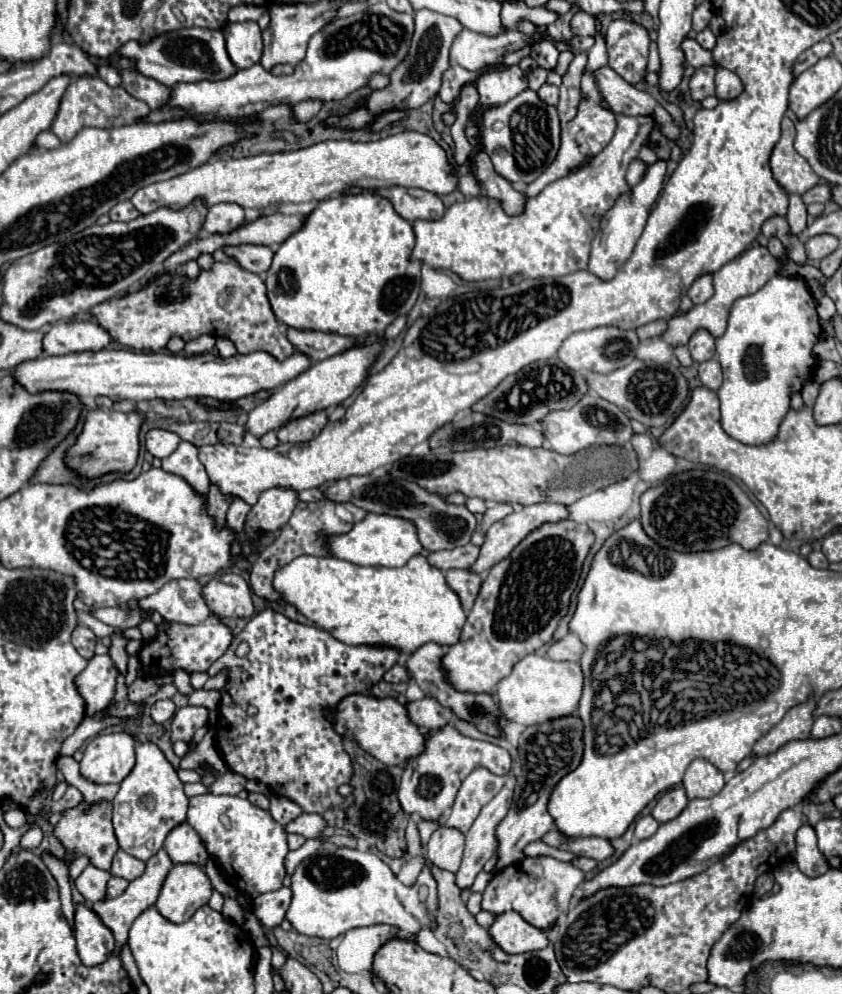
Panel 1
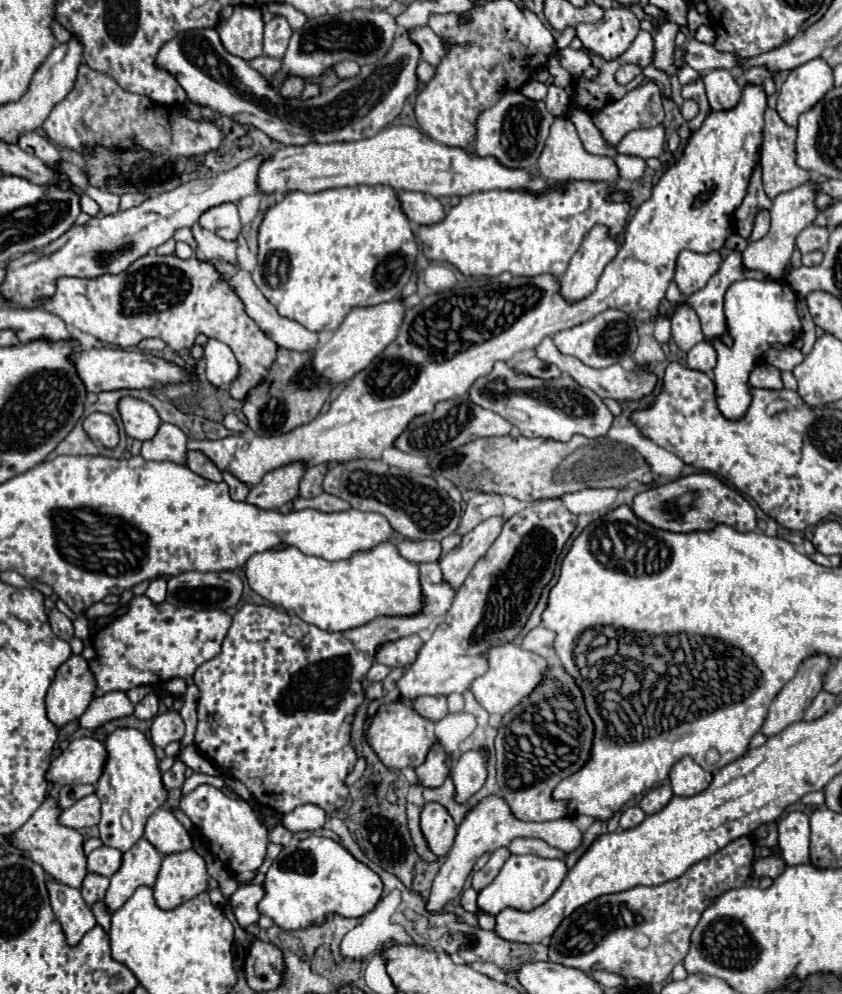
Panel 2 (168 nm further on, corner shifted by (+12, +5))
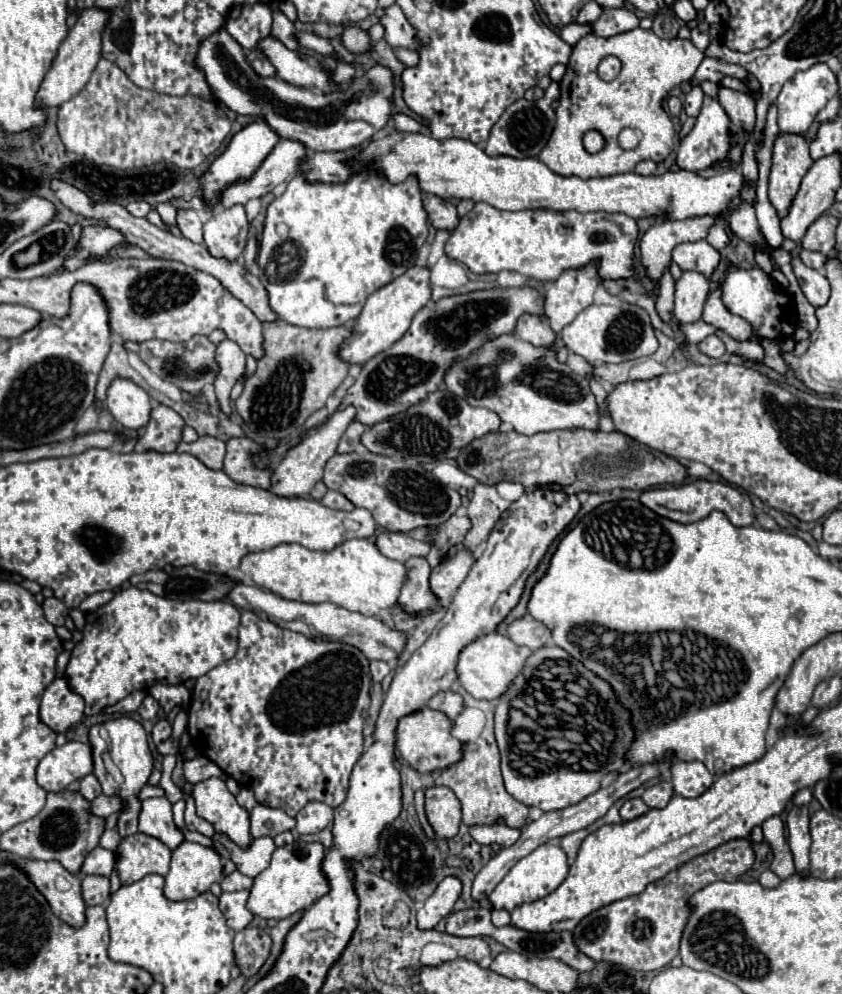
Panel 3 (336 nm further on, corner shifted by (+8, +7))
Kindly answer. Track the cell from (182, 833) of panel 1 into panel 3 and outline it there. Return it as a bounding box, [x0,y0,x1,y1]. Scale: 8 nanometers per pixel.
[138,797,184,849]

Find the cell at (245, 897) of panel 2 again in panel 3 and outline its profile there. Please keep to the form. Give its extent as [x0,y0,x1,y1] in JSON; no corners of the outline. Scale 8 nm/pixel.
[220,891,254,931]

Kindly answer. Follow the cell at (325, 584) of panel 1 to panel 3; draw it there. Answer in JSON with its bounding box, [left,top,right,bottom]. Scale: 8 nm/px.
[240,539,404,615]

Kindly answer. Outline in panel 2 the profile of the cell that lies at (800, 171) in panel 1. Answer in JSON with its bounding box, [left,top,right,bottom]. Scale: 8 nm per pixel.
[760,109,810,199]

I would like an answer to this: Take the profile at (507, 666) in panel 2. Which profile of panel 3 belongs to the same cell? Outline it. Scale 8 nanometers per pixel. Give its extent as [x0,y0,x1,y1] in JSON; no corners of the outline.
[456,633,532,701]

